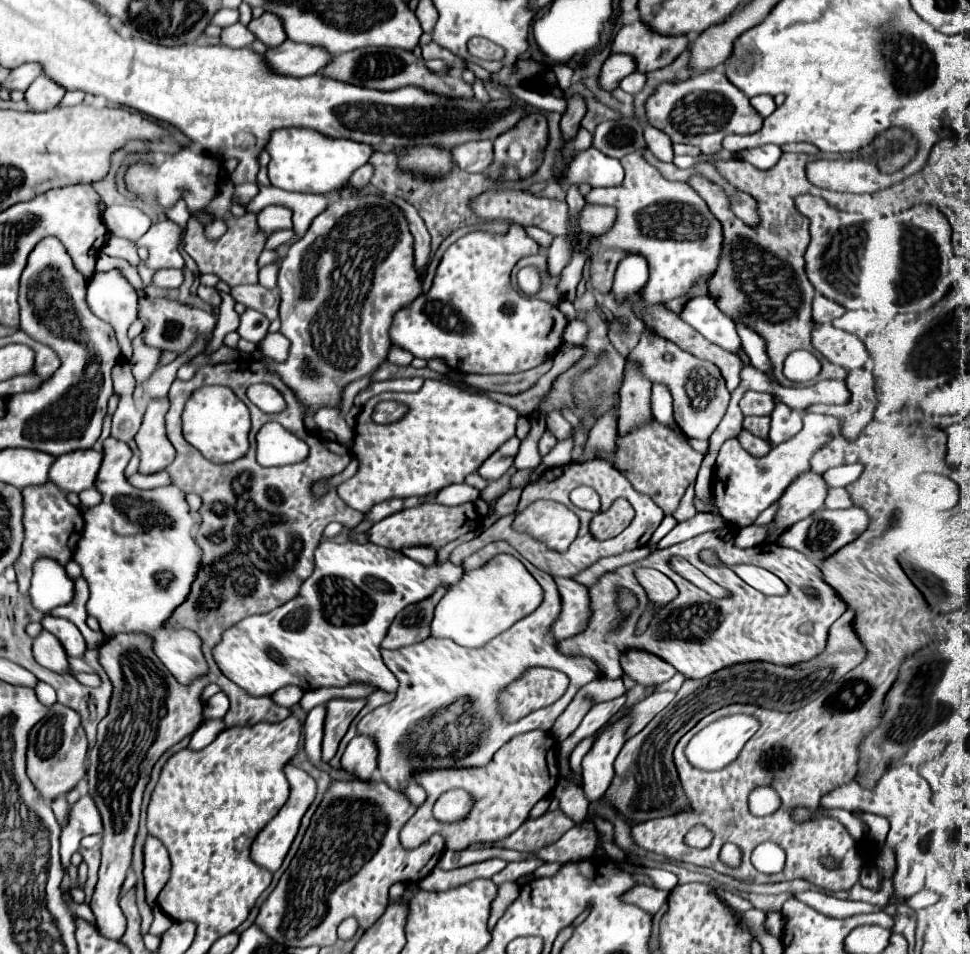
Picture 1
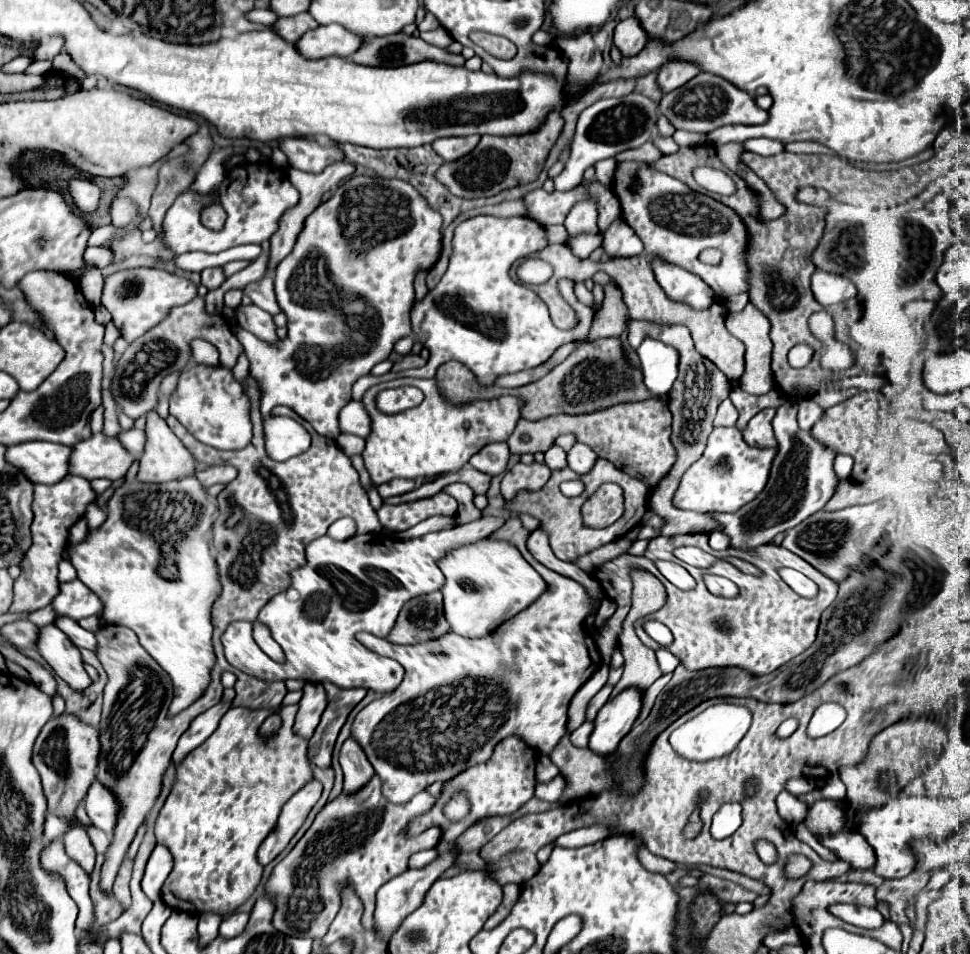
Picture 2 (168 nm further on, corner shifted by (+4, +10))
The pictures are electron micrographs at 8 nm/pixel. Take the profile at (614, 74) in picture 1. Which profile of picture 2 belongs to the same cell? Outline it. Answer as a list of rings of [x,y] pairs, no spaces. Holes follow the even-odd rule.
[[[629,17],[629,19],[621,21],[615,27],[615,35],[613,35],[613,43],[619,47],[621,53],[625,53],[625,57],[637,55],[645,47],[647,39],[649,39],[649,35],[645,33],[645,29],[641,27],[637,17]]]

